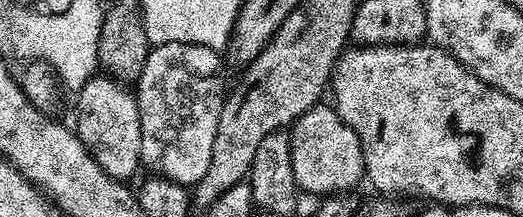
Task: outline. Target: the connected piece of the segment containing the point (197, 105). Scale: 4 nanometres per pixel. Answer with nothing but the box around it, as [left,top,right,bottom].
[134,41,226,188]

